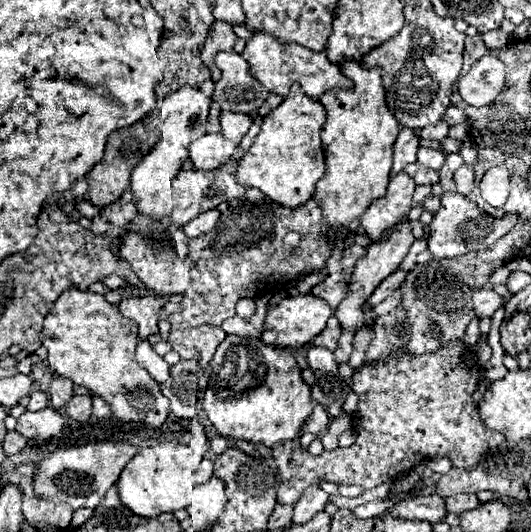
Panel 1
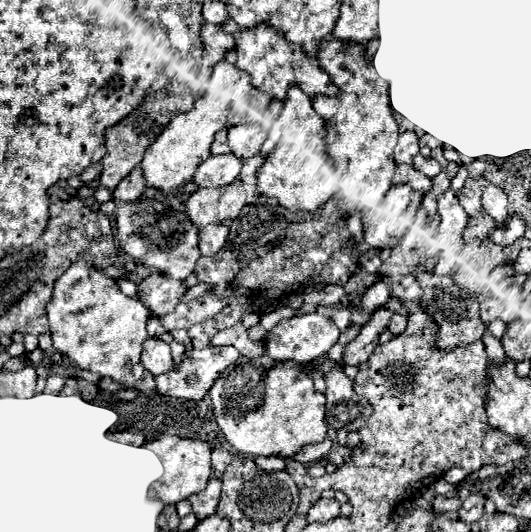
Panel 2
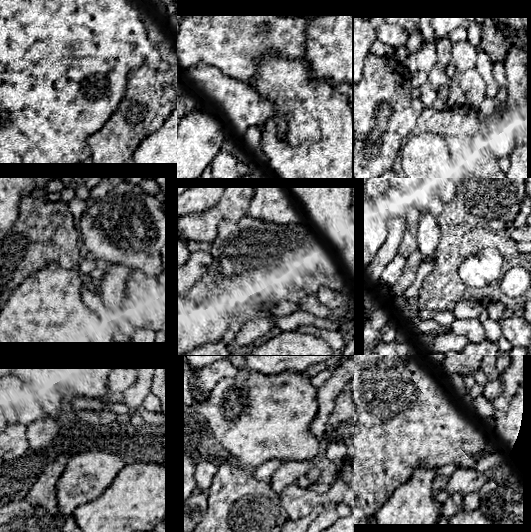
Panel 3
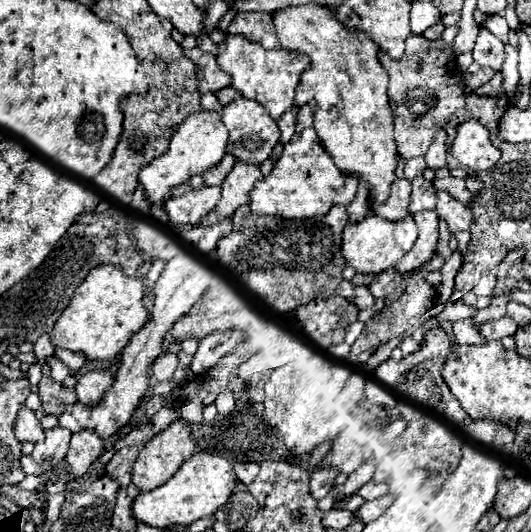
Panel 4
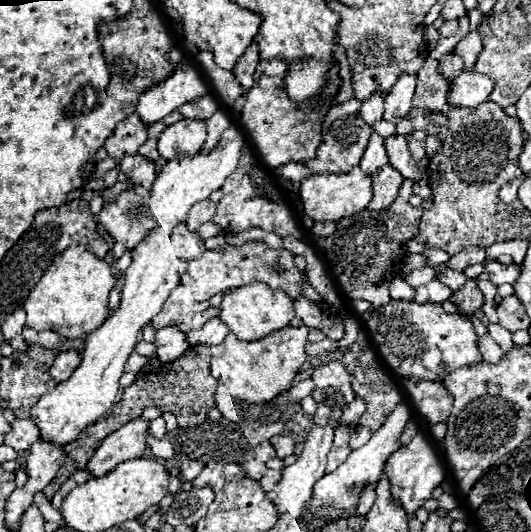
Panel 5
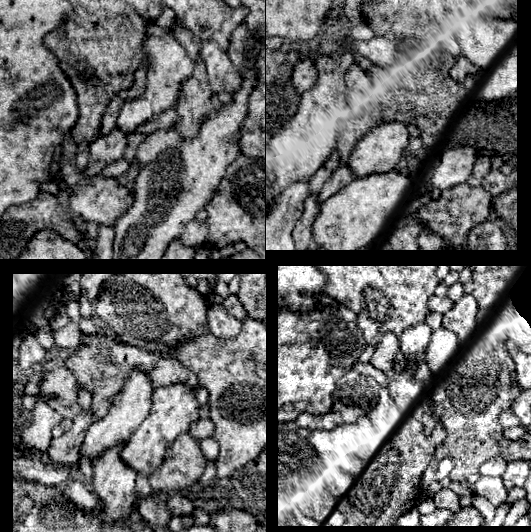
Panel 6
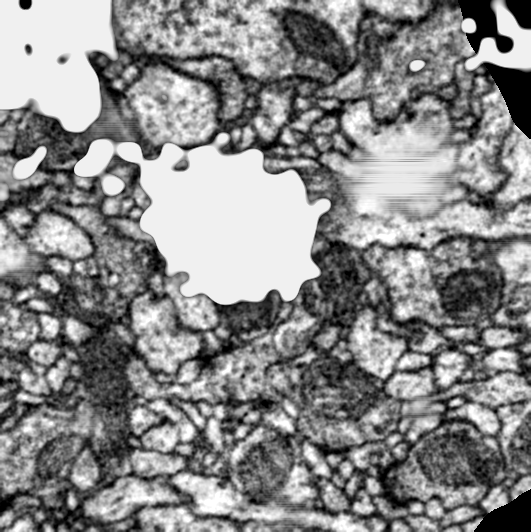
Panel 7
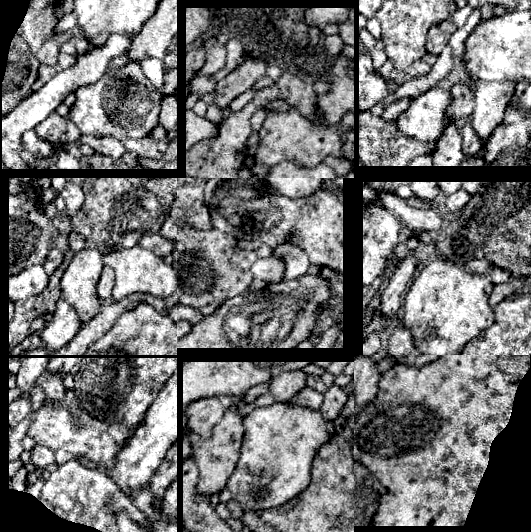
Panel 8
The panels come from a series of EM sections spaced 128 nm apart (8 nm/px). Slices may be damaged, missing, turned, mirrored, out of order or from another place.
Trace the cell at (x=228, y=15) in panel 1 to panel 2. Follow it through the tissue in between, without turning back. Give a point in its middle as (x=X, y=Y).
(x=214, y=11)

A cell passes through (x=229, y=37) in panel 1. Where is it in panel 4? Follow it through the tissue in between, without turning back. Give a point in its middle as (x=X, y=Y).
(x=213, y=78)

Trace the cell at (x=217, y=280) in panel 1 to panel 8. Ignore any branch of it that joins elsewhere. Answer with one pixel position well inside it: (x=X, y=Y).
(x=207, y=266)

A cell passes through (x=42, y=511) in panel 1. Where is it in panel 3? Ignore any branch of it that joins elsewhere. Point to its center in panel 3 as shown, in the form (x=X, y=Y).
(x=44, y=490)

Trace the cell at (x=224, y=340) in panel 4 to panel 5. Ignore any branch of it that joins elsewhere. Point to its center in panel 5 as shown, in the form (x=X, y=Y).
(x=171, y=345)

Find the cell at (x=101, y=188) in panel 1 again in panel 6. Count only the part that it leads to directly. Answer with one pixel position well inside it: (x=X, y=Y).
(x=101, y=46)

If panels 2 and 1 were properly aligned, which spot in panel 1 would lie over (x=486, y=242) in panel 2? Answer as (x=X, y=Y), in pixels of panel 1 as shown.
(x=490, y=230)

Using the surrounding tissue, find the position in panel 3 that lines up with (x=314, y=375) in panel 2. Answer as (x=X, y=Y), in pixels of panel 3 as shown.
(x=311, y=389)

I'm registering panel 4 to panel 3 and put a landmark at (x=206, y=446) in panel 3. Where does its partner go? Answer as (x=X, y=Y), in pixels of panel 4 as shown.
(x=251, y=442)

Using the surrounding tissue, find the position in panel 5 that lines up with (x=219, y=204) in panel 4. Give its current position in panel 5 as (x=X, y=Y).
(x=210, y=146)

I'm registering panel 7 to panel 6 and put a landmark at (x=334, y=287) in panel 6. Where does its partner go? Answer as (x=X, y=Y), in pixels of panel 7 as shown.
(x=508, y=270)

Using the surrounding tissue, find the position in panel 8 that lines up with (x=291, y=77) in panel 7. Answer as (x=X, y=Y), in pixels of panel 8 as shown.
(x=381, y=391)

